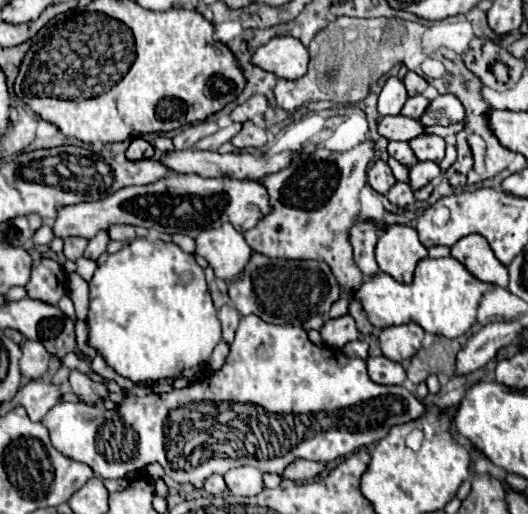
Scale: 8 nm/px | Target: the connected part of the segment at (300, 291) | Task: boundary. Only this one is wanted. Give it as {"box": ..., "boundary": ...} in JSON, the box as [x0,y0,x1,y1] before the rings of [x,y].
{"box":[228,252,340,326],"boundary":[[[252,252],[242,274],[228,282],[228,294],[236,310],[244,316],[256,314],[270,324],[300,326],[310,316],[326,316],[332,302],[340,296],[340,286],[326,262],[280,260]]]}

